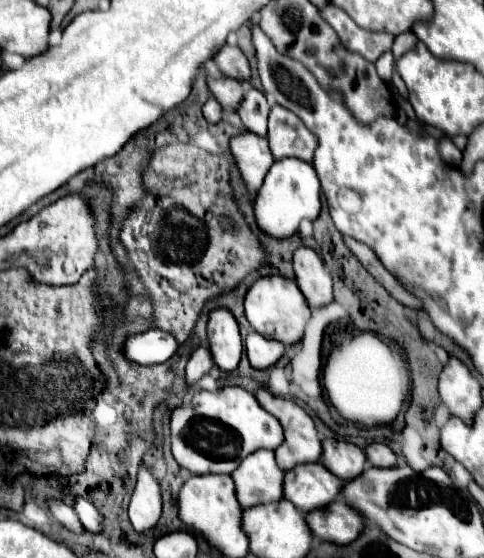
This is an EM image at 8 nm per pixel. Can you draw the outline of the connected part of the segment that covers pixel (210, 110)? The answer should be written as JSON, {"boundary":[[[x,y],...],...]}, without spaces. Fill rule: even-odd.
{"boundary":[[[209,98],[203,104],[203,116],[207,122],[219,122],[221,120],[221,106],[215,102],[215,98]]]}

